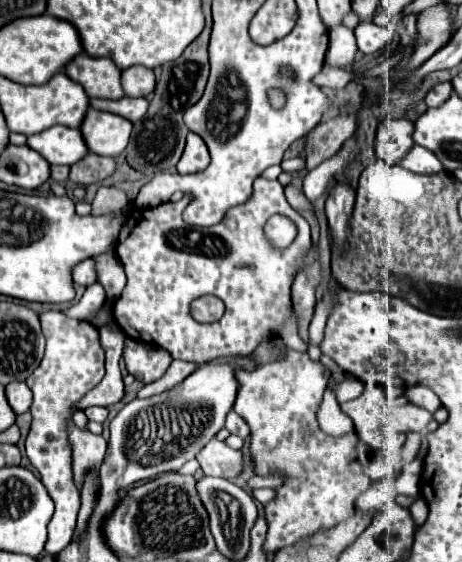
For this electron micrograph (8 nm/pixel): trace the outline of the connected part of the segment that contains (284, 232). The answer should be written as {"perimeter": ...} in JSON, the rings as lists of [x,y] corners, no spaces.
{"perimeter":[[[282,215],[272,216],[267,221],[267,227],[264,228],[267,239],[275,245],[275,247],[287,247],[295,235],[297,235],[297,227],[295,223]]]}

